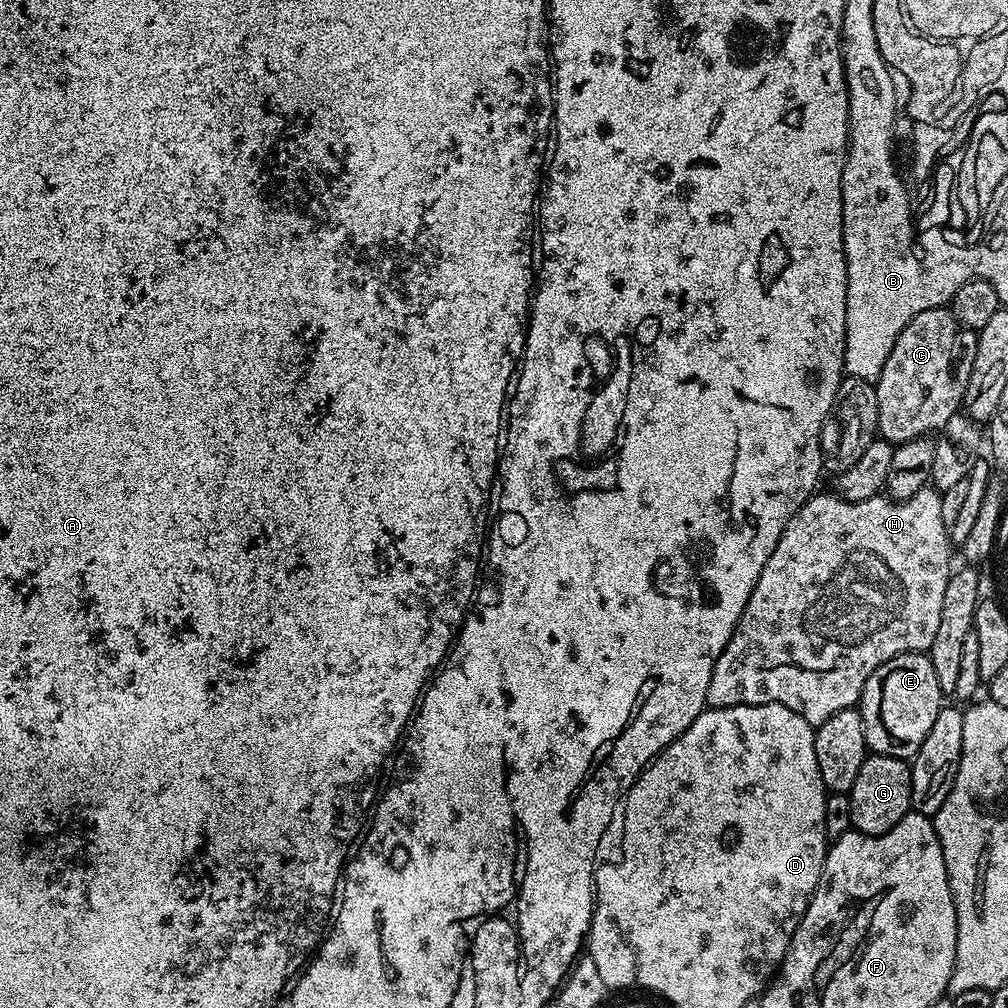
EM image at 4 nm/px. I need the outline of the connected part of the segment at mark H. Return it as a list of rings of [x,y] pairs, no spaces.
[[[929,486],[918,490],[914,498],[905,500],[893,500],[884,494],[877,494],[865,500],[843,500],[838,494],[831,495],[813,494],[789,515],[786,530],[782,538],[778,538],[778,546],[774,546],[774,554],[770,554],[766,566],[762,566],[762,574],[746,602],[742,618],[737,622],[726,650],[722,650],[714,666],[714,674],[710,678],[708,687],[707,707],[729,708],[739,704],[781,704],[794,710],[794,714],[802,714],[802,718],[806,718],[808,724],[818,726],[826,722],[826,718],[842,710],[856,708],[859,705],[862,690],[866,686],[866,678],[870,678],[870,674],[874,674],[874,670],[882,666],[882,662],[890,662],[890,658],[903,652],[927,653],[934,642],[934,634],[938,630],[938,621],[942,614],[942,598],[946,591],[946,582],[954,571],[952,564],[954,545],[950,539],[950,525],[942,522],[940,493]]]

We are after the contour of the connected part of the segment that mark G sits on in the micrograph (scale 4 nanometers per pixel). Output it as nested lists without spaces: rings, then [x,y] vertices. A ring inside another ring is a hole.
[[[865,755],[848,801],[855,831],[865,832],[868,836],[889,832],[912,807],[912,769],[909,761],[893,756]]]

